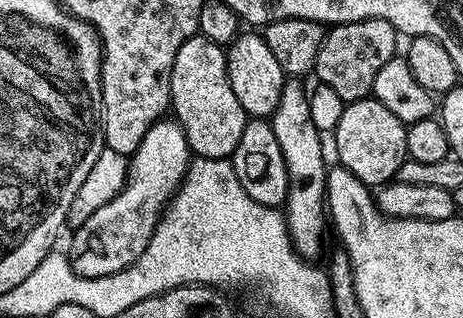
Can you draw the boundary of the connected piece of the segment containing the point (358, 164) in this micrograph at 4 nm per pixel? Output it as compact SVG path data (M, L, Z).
M375 99L364 101L350 101L346 104L343 115L337 121L335 136L337 136L337 157L354 173L360 184L370 187L380 187L392 182L396 178L397 172L401 169L401 164L407 159L407 127L396 117L383 107Z

